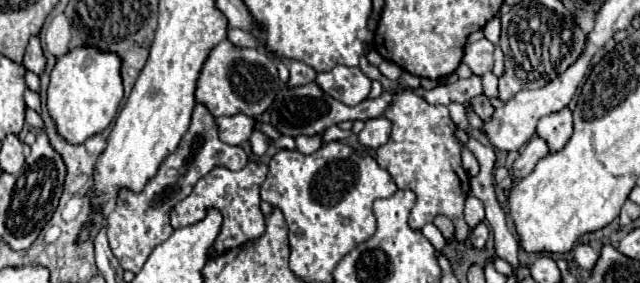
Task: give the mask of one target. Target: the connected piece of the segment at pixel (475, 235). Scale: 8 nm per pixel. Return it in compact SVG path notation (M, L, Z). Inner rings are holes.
M479 223L473 233L471 233L471 243L475 249L485 249L485 243L487 243L487 237L489 237L489 229L485 223Z

